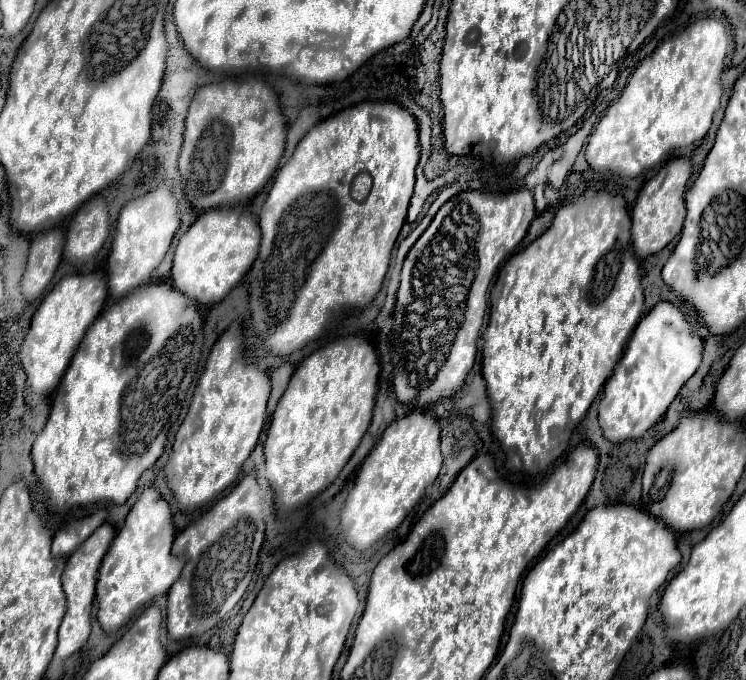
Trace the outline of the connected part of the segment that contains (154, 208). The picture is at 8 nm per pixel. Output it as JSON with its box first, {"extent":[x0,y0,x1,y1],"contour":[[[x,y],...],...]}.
{"extent":[107,184,179,298],"contour":[[[163,184],[157,190],[151,190],[139,198],[133,198],[121,208],[111,244],[111,254],[107,258],[107,278],[111,298],[123,298],[131,290],[135,290],[135,286],[143,286],[149,282],[153,270],[165,258],[177,228],[179,228],[179,208],[169,184]]]}

